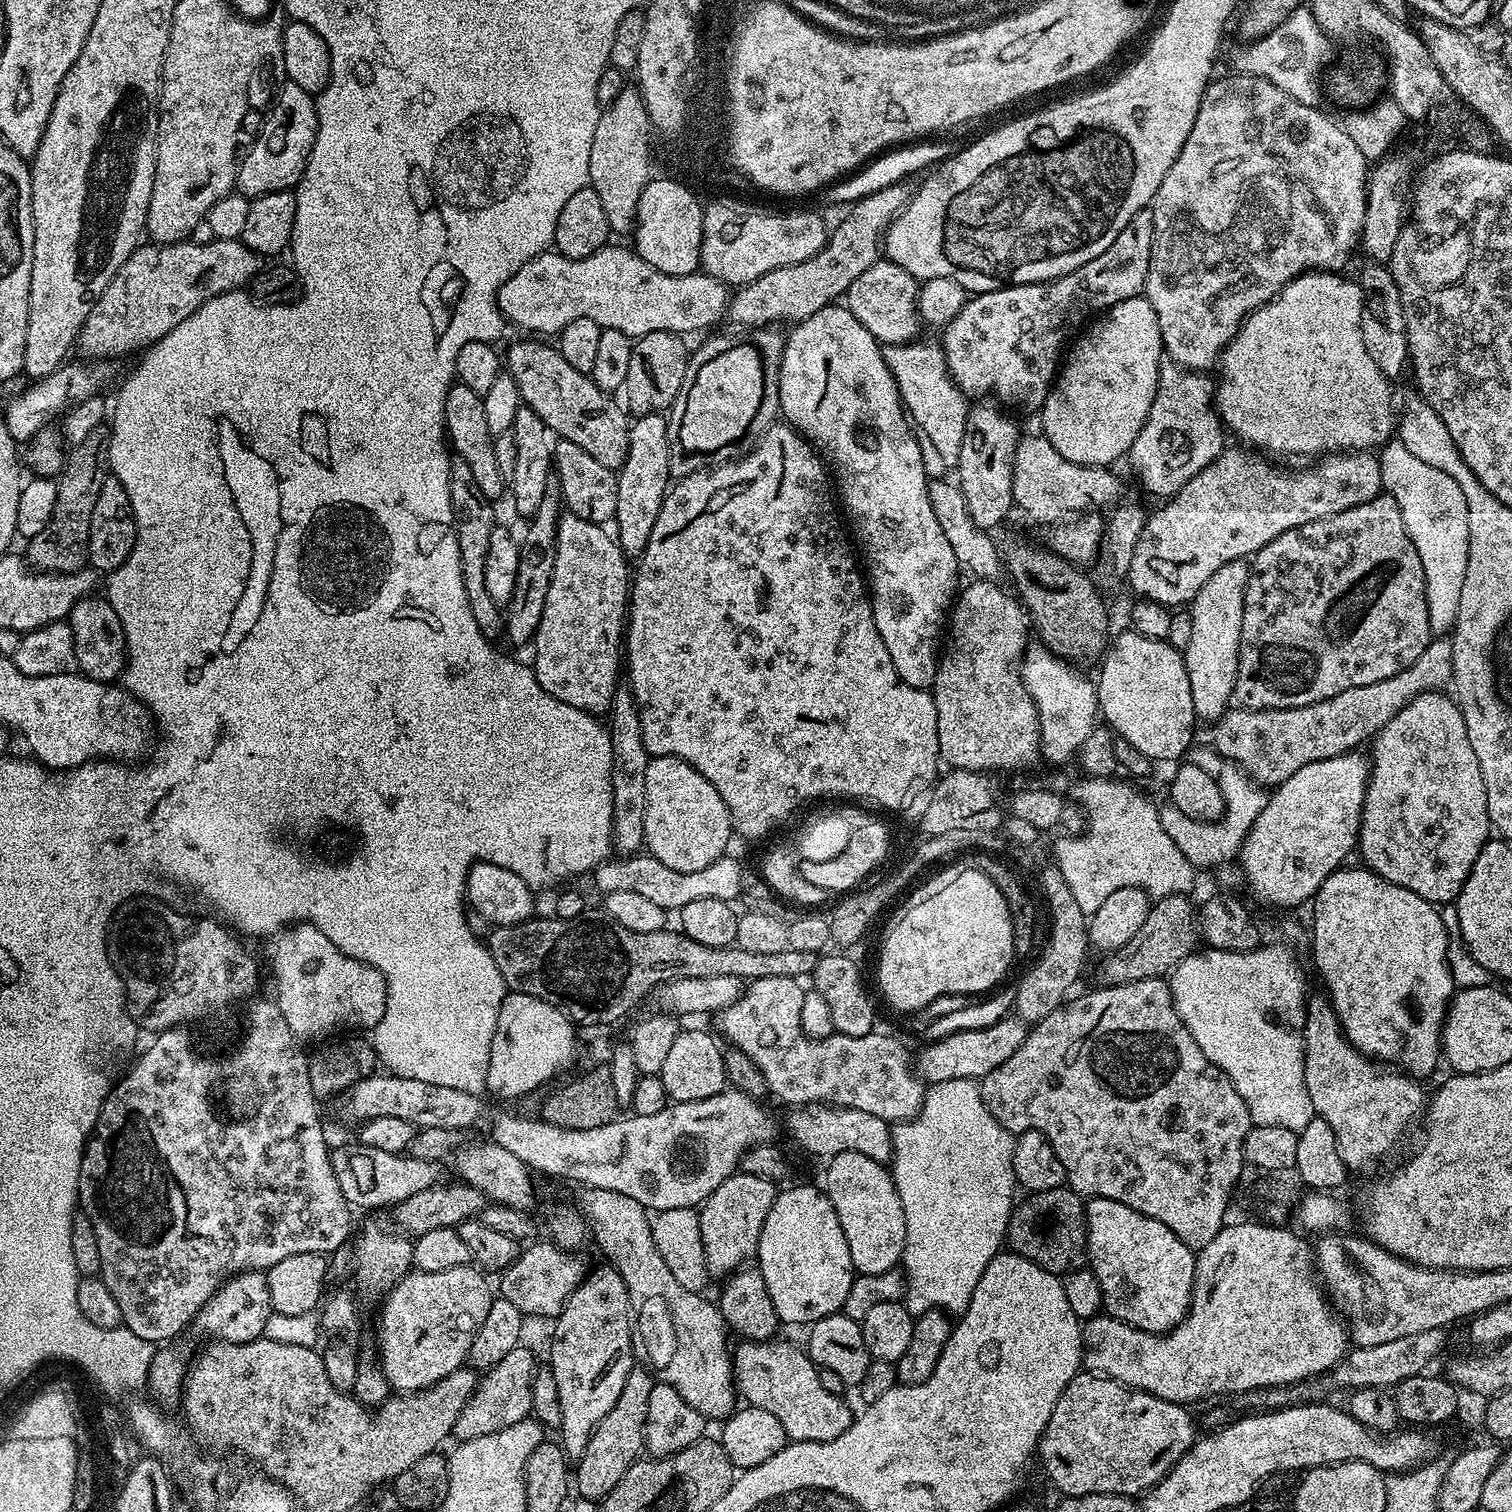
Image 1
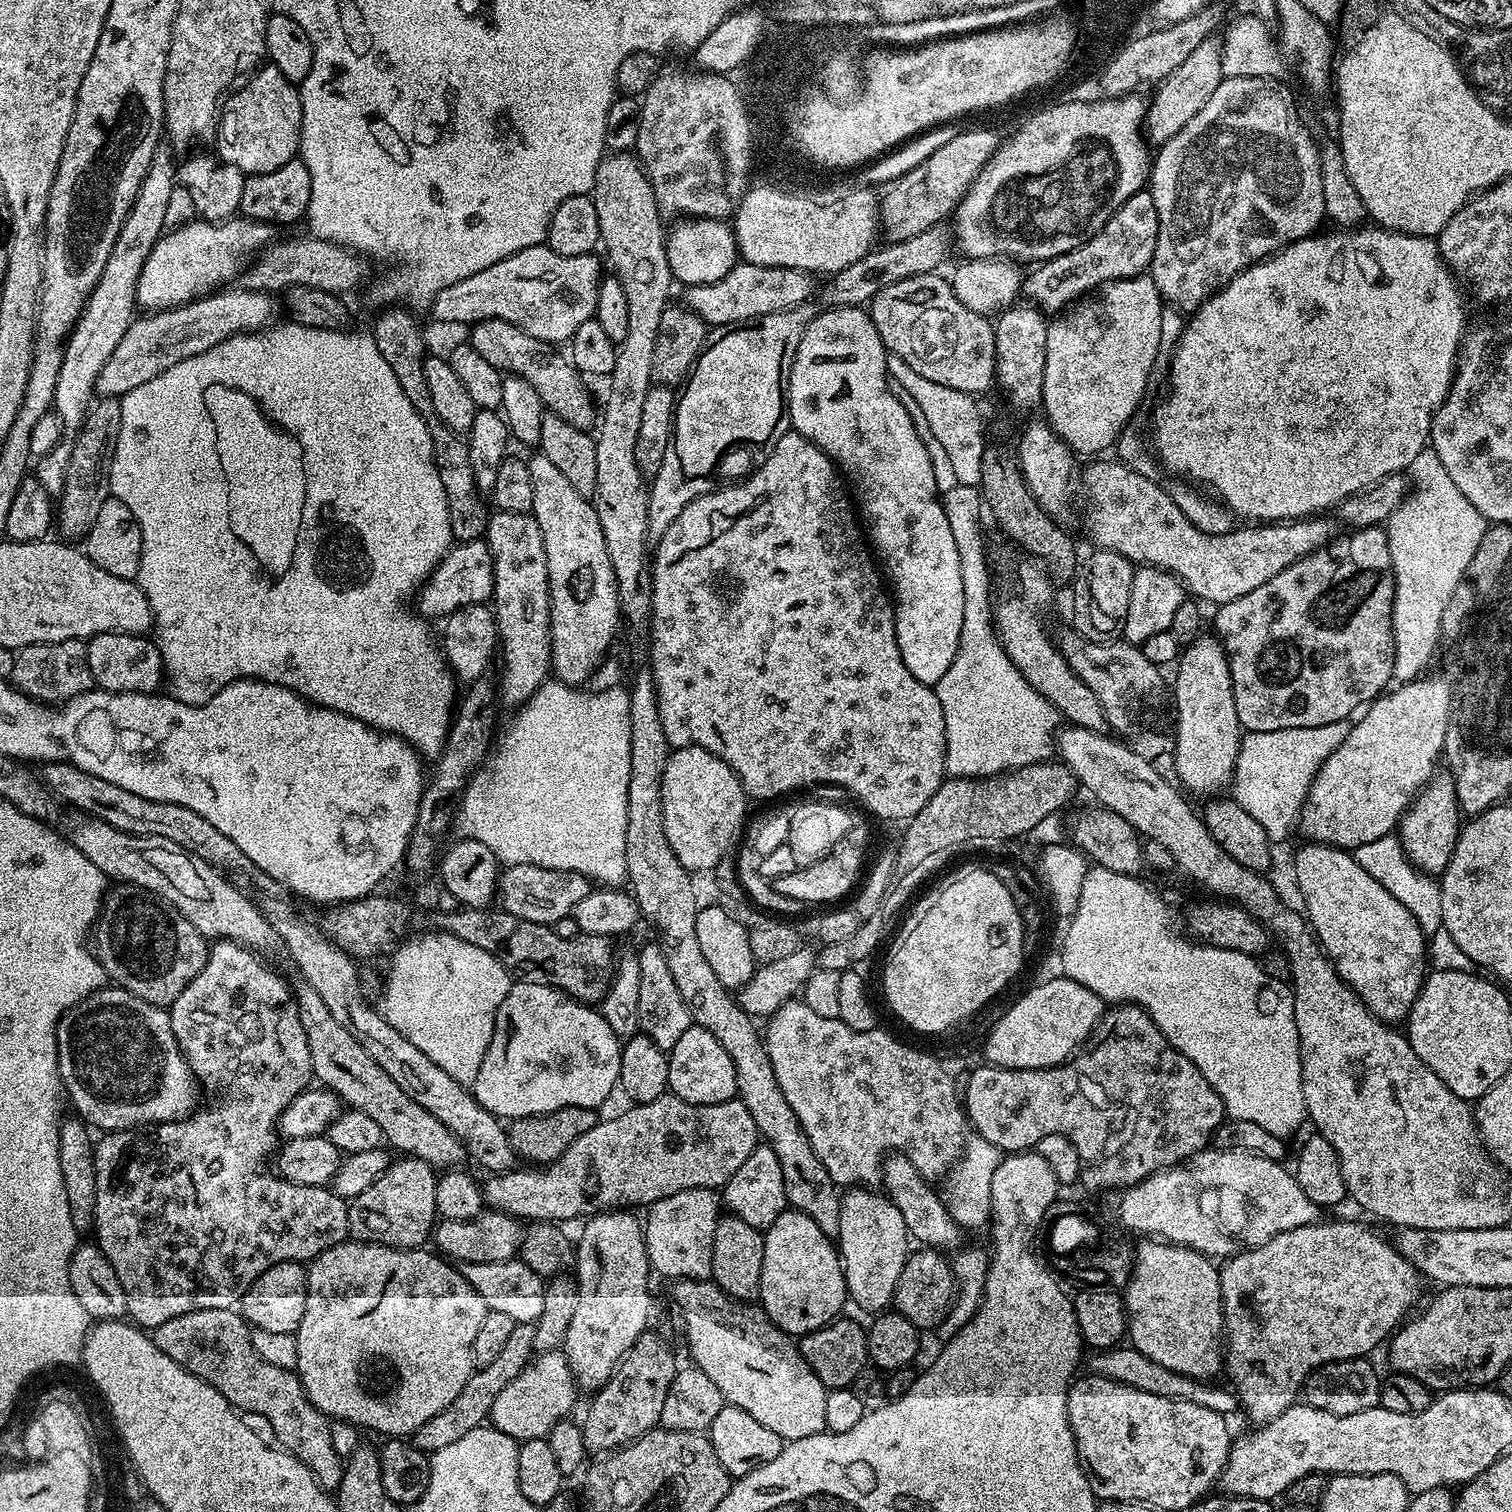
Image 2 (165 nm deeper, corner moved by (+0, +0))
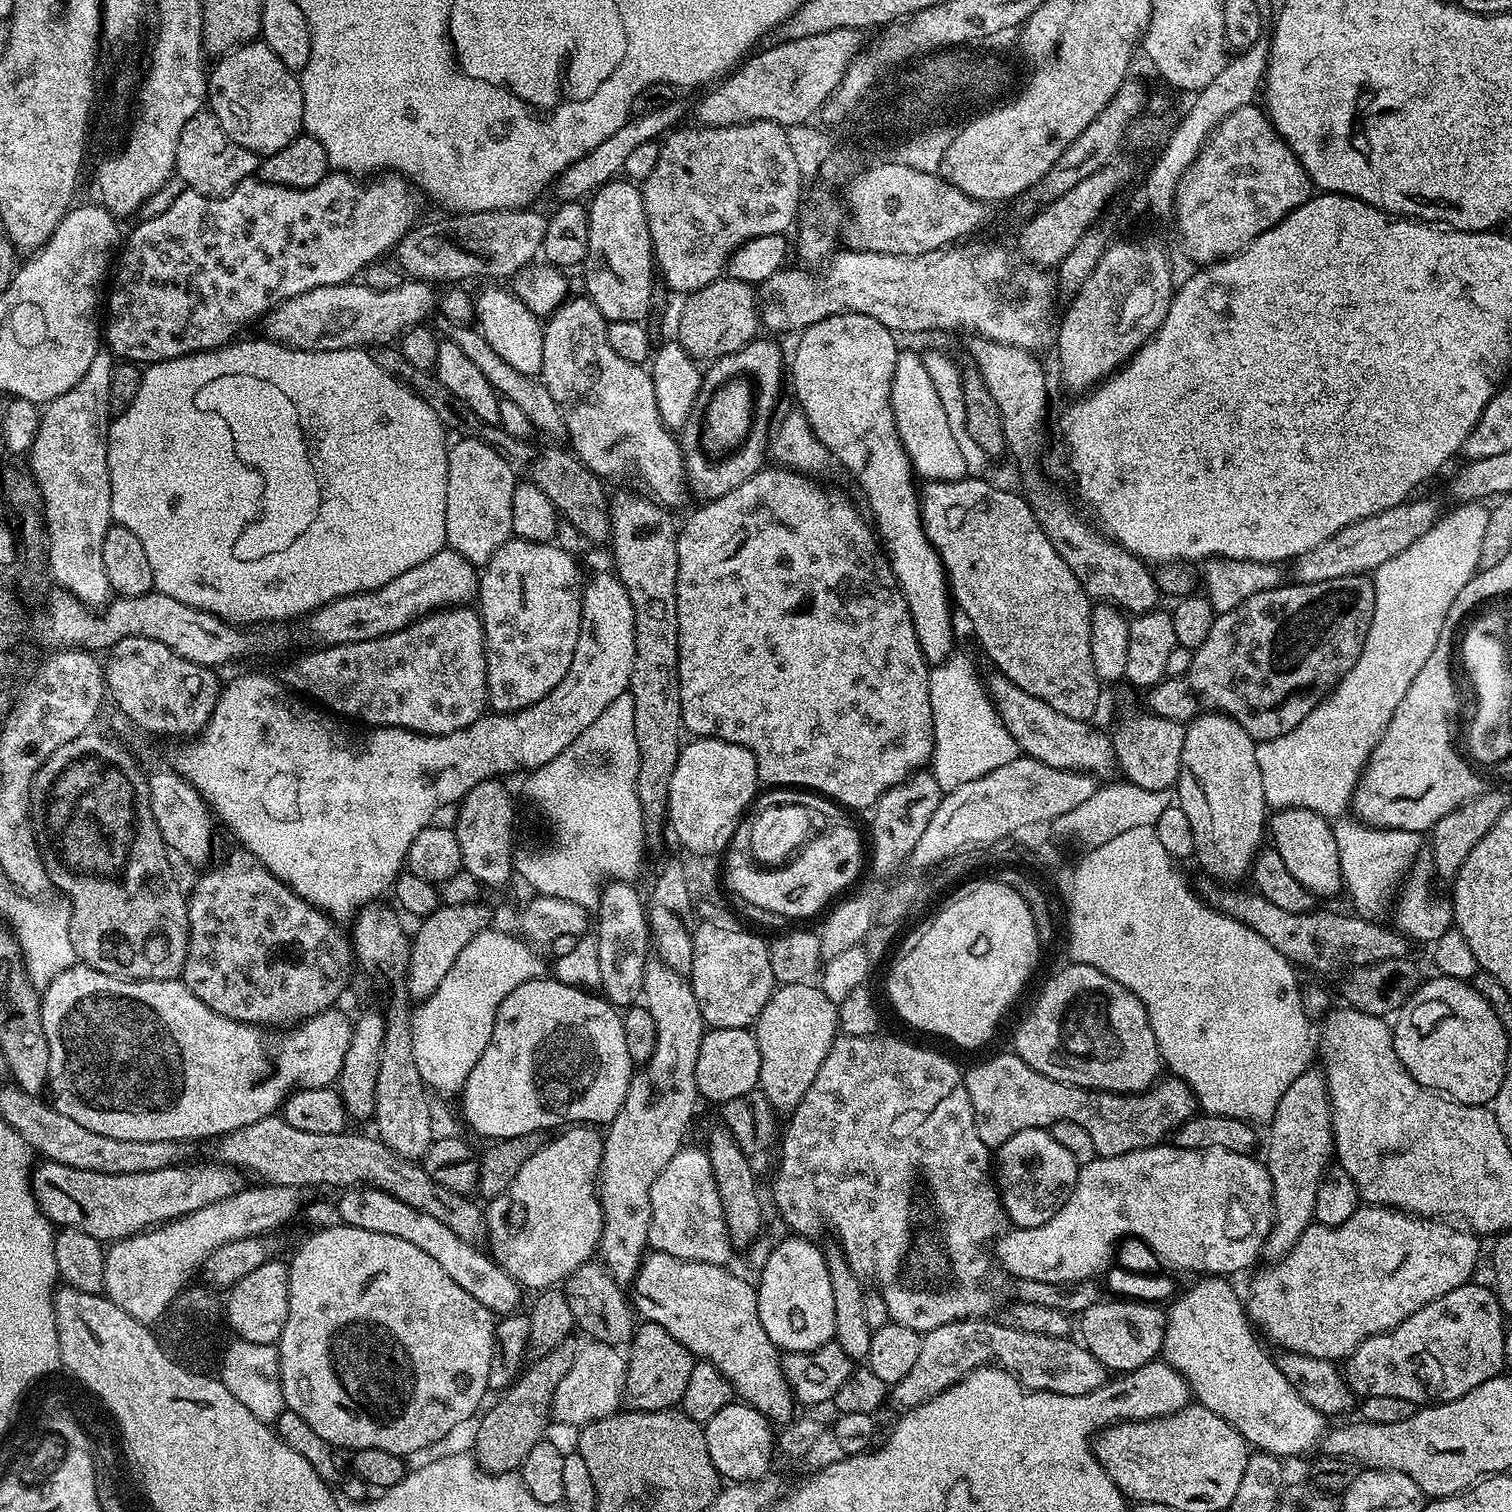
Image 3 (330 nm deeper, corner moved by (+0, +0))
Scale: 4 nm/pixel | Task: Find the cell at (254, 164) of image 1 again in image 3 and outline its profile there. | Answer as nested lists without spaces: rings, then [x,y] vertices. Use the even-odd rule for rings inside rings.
[[[263,39],[240,44],[217,60],[208,72],[206,104],[229,139],[263,158],[301,135],[304,103],[297,73],[288,69]]]

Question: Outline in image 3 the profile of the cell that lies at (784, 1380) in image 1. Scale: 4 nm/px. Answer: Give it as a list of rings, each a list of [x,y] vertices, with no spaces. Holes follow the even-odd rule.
[[[649,1251],[640,1261],[640,1269],[632,1279],[630,1303],[647,1323],[662,1326],[662,1330],[666,1330],[670,1338],[678,1338],[678,1342],[682,1342],[682,1346],[686,1346],[686,1350],[690,1350],[693,1357],[708,1360],[713,1364],[732,1383],[733,1393],[743,1403],[758,1409],[769,1421],[791,1421],[794,1416],[792,1411],[797,1411],[798,1405],[782,1374],[781,1353],[776,1344],[770,1342],[770,1334],[762,1330],[762,1318],[758,1318],[755,1287],[751,1283],[748,1285],[742,1277],[727,1272],[728,1270],[722,1264],[694,1262],[674,1258],[674,1254]]]

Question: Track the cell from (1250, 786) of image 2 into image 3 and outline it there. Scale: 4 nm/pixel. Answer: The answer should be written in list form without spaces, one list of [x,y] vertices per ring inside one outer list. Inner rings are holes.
[[[1483,503],[1456,504],[1453,512],[1439,517],[1422,538],[1412,546],[1406,546],[1402,554],[1382,562],[1371,577],[1374,586],[1374,610],[1366,630],[1364,645],[1354,666],[1336,683],[1335,688],[1321,700],[1294,730],[1273,740],[1262,740],[1256,745],[1258,771],[1262,774],[1262,794],[1269,809],[1305,808],[1314,810],[1322,816],[1340,818],[1349,811],[1352,795],[1360,775],[1368,764],[1374,746],[1382,738],[1398,702],[1410,690],[1418,670],[1426,666],[1426,658],[1434,654],[1446,614],[1450,605],[1458,598],[1458,590],[1470,582],[1470,578],[1480,568],[1482,538],[1486,531],[1488,508]]]

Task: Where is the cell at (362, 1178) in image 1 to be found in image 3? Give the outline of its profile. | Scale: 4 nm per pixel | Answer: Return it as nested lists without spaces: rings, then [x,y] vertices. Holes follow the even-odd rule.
[[[44,1160],[33,1167],[30,1183],[38,1206],[48,1215],[53,1225],[77,1228],[101,1242],[115,1242],[169,1220],[176,1220],[194,1210],[202,1210],[202,1206],[222,1202],[222,1198],[230,1198],[245,1188],[246,1176],[240,1169],[230,1168],[219,1162],[211,1163],[185,1163],[183,1166],[146,1170],[138,1174],[102,1174],[94,1170],[78,1170],[74,1166],[62,1166],[53,1160]]]

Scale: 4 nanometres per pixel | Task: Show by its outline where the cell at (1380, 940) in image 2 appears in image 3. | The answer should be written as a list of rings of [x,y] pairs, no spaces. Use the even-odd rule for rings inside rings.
[[[1282,808],[1271,813],[1266,828],[1270,833],[1271,847],[1275,848],[1282,862],[1286,862],[1286,870],[1290,870],[1292,877],[1302,882],[1302,886],[1306,886],[1313,897],[1341,894],[1344,880],[1329,817],[1305,808]]]

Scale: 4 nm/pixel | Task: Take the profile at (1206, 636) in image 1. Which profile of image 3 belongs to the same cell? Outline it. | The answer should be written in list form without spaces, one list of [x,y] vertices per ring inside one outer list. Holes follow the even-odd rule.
[[[1205,710],[1191,721],[1184,730],[1184,745],[1182,746],[1182,762],[1180,763],[1180,776],[1176,779],[1174,785],[1175,799],[1178,805],[1185,812],[1190,829],[1193,830],[1193,850],[1194,860],[1200,863],[1200,872],[1205,876],[1212,877],[1217,882],[1240,882],[1240,880],[1249,875],[1253,860],[1256,859],[1257,852],[1261,851],[1262,843],[1260,839],[1266,836],[1266,805],[1264,803],[1264,795],[1262,794],[1262,774],[1258,771],[1258,758],[1256,757],[1257,741],[1253,740],[1250,734],[1246,734],[1246,730],[1242,730],[1242,726],[1238,726],[1238,722],[1230,716],[1215,710]]]

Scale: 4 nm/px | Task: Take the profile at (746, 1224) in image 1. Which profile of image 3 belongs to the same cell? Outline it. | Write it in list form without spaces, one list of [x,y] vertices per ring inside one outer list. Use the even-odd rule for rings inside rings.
[[[815,983],[781,984],[756,1019],[754,1031],[762,1054],[758,1091],[777,1113],[791,1113],[802,1102],[818,1066],[826,1058],[840,1027],[838,1006]]]

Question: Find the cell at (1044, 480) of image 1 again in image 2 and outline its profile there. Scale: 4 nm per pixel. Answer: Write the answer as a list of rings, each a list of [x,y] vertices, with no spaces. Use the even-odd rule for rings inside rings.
[[[1108,458],[1093,459],[1096,461],[1094,461],[1089,468],[1085,467],[1082,472],[1082,492],[1085,497],[1088,495],[1088,532],[1092,535],[1093,542],[1096,543],[1094,544],[1095,547],[1097,549],[1112,549],[1118,554],[1124,555],[1125,558],[1132,561],[1133,565],[1136,566],[1151,566],[1166,572],[1172,572],[1176,576],[1179,576],[1182,583],[1184,583],[1185,589],[1187,589],[1197,601],[1205,602],[1204,600],[1209,600],[1212,606],[1219,606],[1226,602],[1234,602],[1234,598],[1242,598],[1242,594],[1250,594],[1250,590],[1254,590],[1257,586],[1262,586],[1262,582],[1270,582],[1270,578],[1274,578],[1274,574],[1282,574],[1282,570],[1286,570],[1286,566],[1298,562],[1303,556],[1308,556],[1312,552],[1321,551],[1321,549],[1327,545],[1324,543],[1326,543],[1332,535],[1334,535],[1333,537],[1337,535],[1337,521],[1335,519],[1332,521],[1324,520],[1328,518],[1305,518],[1291,522],[1264,522],[1259,526],[1244,526],[1248,528],[1241,528],[1240,526],[1225,536],[1211,536],[1195,528],[1193,522],[1190,522],[1186,514],[1184,514],[1176,504],[1173,494],[1171,495],[1164,488],[1159,488],[1159,486],[1151,480],[1153,478],[1151,475],[1139,472],[1135,468],[1129,467],[1127,464],[1121,462],[1119,459],[1104,459]]]

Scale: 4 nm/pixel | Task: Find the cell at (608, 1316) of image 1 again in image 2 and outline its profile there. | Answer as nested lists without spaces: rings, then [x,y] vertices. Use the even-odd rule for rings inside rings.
[[[609,1210],[598,1212],[583,1221],[584,1229],[580,1232],[580,1241],[574,1244],[574,1275],[578,1286],[578,1306],[574,1319],[570,1321],[570,1330],[562,1345],[564,1356],[576,1380],[577,1389],[595,1393],[612,1373],[616,1365],[634,1346],[634,1342],[649,1327],[648,1315],[652,1312],[652,1296],[648,1293],[650,1265],[648,1251],[644,1245],[644,1225],[641,1217],[636,1217],[632,1210]]]

